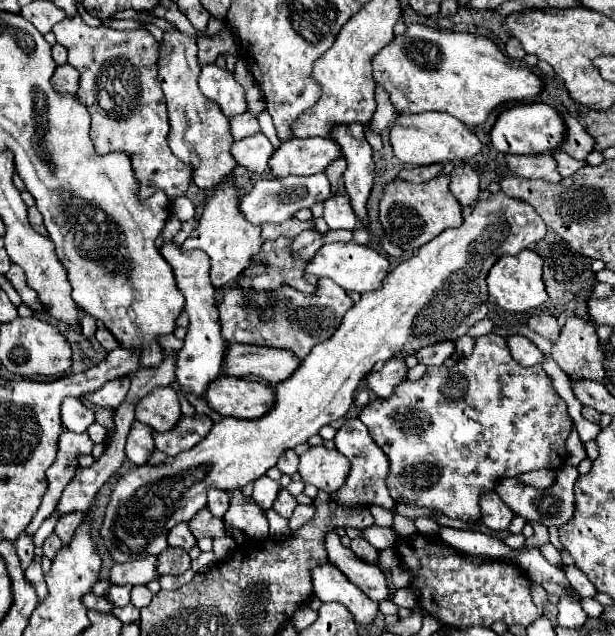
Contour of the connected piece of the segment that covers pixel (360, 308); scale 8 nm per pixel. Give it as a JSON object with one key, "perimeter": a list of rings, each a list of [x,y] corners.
{"perimeter":[[[503,193],[491,195],[487,201],[479,201],[473,211],[463,219],[463,223],[455,229],[447,229],[437,235],[433,241],[423,245],[413,257],[397,265],[385,279],[383,287],[377,291],[363,293],[361,299],[347,311],[343,323],[333,333],[331,339],[317,343],[313,351],[303,359],[301,367],[283,383],[275,387],[277,405],[263,415],[261,419],[235,419],[223,417],[213,425],[209,435],[201,439],[193,449],[183,451],[175,457],[167,457],[165,463],[151,467],[141,465],[133,471],[125,473],[111,491],[111,499],[103,517],[103,525],[99,535],[105,543],[105,549],[111,553],[115,563],[127,563],[135,559],[143,559],[147,555],[161,553],[167,549],[167,533],[183,523],[191,521],[191,517],[207,507],[207,491],[235,491],[245,487],[247,483],[259,479],[267,473],[267,469],[275,467],[279,455],[287,449],[293,449],[299,443],[307,443],[309,437],[317,435],[323,425],[329,425],[335,419],[345,417],[349,411],[355,389],[367,373],[371,373],[377,361],[389,361],[397,353],[413,355],[421,347],[429,347],[441,341],[457,341],[461,335],[467,335],[469,327],[487,317],[487,285],[485,277],[493,263],[501,255],[517,255],[521,249],[533,247],[547,233],[547,225],[535,213],[535,209],[519,199],[509,199]]]}

